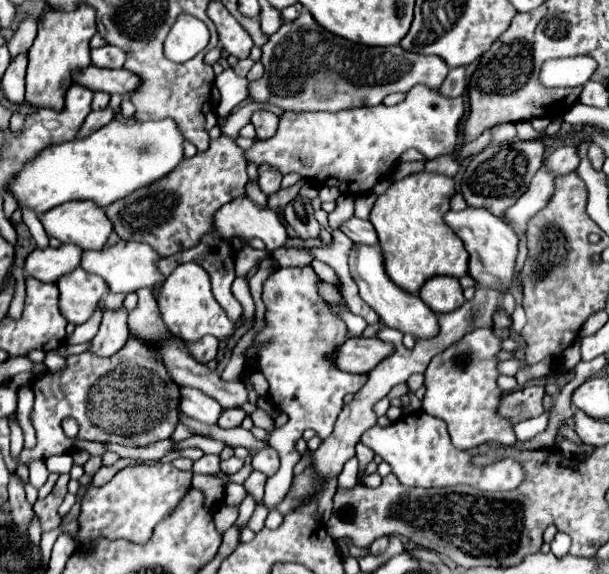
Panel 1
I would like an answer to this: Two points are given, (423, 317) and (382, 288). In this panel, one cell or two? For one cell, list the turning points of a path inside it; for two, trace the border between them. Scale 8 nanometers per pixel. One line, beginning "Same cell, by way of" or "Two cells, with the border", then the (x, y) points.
Same cell, by way of (419, 319)

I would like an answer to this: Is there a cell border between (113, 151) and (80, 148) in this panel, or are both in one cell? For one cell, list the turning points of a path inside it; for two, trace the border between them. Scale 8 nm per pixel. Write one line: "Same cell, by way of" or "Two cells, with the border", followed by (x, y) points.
Same cell, by way of (96, 149)

